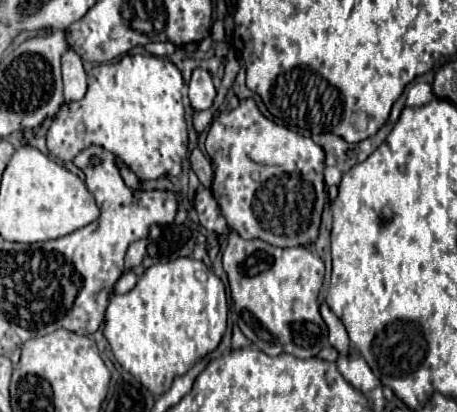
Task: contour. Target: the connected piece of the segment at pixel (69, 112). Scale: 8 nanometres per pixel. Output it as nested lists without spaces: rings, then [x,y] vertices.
[[[128,54],[116,62],[98,64],[88,72],[86,96],[78,102],[62,104],[60,112],[54,116],[46,132],[46,148],[58,160],[72,160],[86,146],[98,144],[116,154],[116,158],[120,158],[138,176],[138,180],[176,176],[180,174],[182,158],[188,154],[188,128],[180,92],[182,86],[182,74],[168,58],[158,58],[152,54]]]

